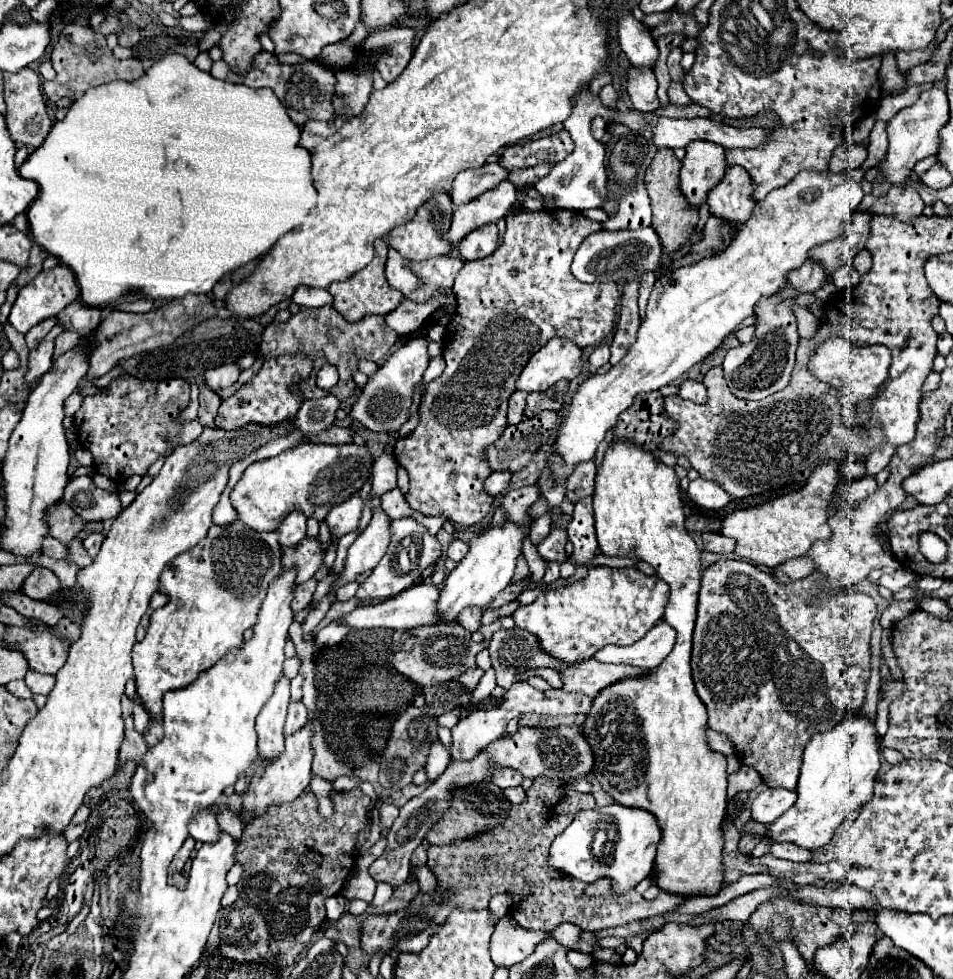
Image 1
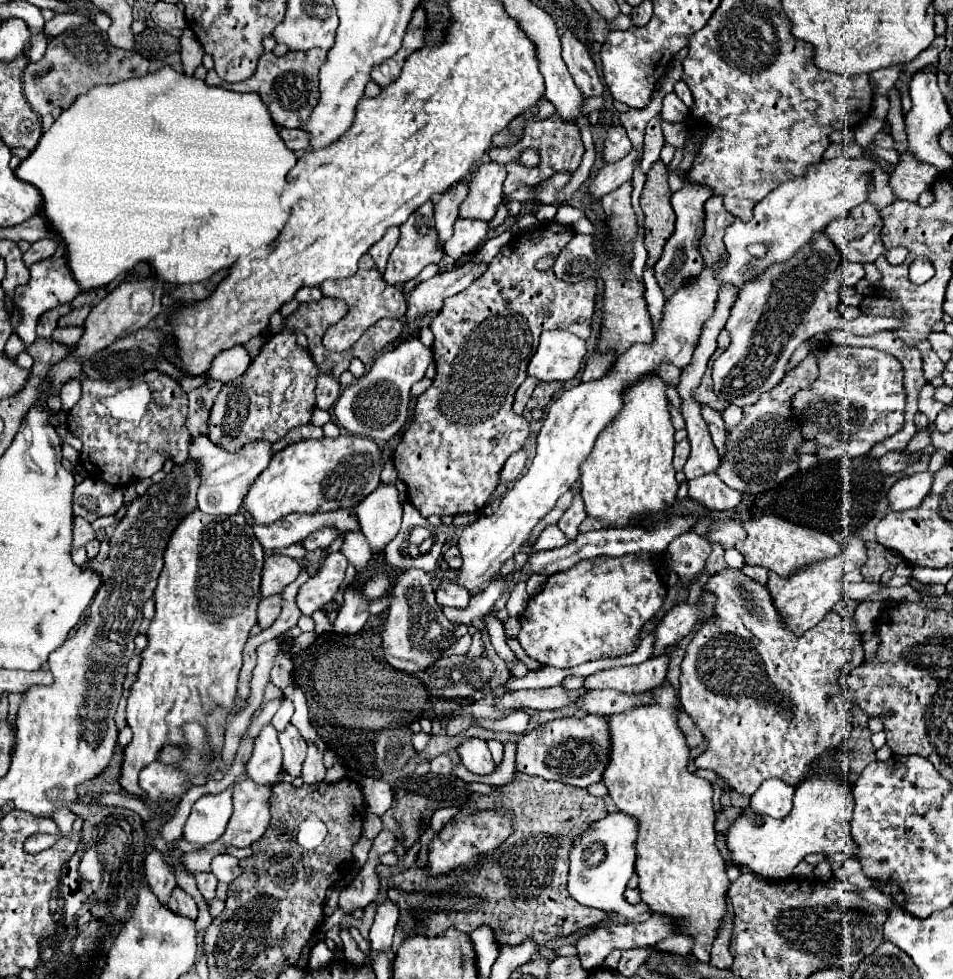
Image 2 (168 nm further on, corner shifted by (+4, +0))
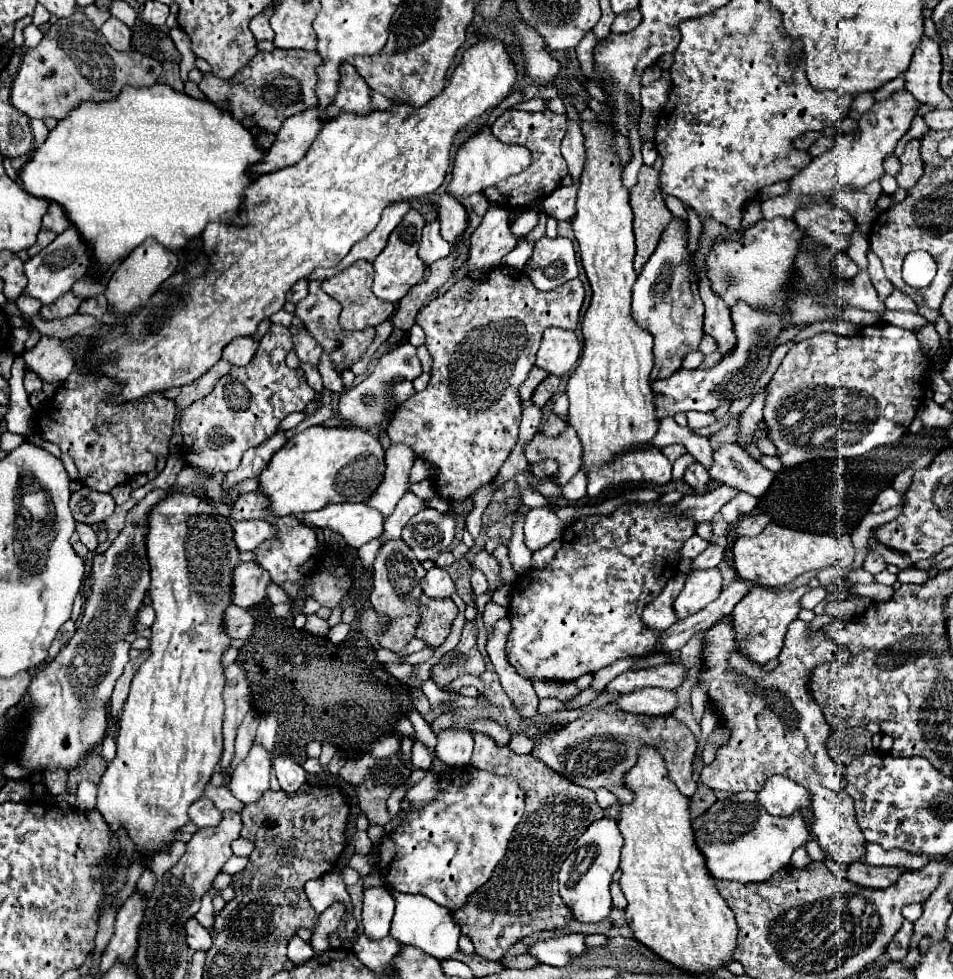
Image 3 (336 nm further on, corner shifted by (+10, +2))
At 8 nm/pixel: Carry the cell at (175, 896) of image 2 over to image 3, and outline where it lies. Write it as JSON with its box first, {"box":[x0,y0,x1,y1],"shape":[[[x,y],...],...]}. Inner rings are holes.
{"box":[186,919,212,951],"shape":[[[190,919],[186,923],[186,941],[192,951],[208,951],[212,947],[210,931],[204,929],[196,919]]]}

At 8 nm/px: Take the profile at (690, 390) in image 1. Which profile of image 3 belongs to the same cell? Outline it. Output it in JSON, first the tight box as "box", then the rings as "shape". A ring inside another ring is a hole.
{"box":[710,445,774,497],"shape":[[[724,445],[714,451],[714,465],[710,469],[710,477],[718,483],[726,483],[750,495],[762,497],[774,479],[774,473],[754,461],[740,447]]]}

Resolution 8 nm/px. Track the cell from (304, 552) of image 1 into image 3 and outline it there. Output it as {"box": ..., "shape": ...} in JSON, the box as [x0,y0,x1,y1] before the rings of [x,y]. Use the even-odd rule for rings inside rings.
{"box":[232,561,270,607],"shape":[[[254,561],[240,563],[232,573],[232,603],[238,607],[252,607],[264,601],[270,575]]]}

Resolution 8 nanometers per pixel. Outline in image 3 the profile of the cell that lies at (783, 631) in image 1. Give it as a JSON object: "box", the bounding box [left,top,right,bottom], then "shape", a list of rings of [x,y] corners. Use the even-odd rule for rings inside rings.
{"box":[698,619,866,869],"shape":[[[730,619],[716,621],[716,625],[710,627],[704,637],[704,663],[708,669],[700,671],[698,677],[708,685],[708,697],[712,705],[716,707],[716,711],[722,715],[722,723],[732,731],[732,737],[724,747],[718,749],[714,763],[702,767],[700,781],[714,791],[742,793],[742,791],[760,791],[766,779],[770,779],[772,775],[782,775],[806,787],[812,793],[812,811],[816,817],[814,827],[812,827],[814,837],[818,839],[828,859],[834,859],[838,865],[848,869],[852,863],[864,861],[866,839],[856,823],[854,799],[846,791],[842,791],[844,769],[826,751],[826,741],[832,733],[832,727],[828,727],[828,721],[824,719],[820,705],[816,705],[812,695],[808,693],[810,671],[820,663],[834,661],[838,655],[840,659],[850,659],[850,653],[842,651],[824,633],[816,631],[808,637],[808,623],[796,619],[788,627],[788,633],[784,639],[784,655],[778,657],[780,659],[778,667],[770,673],[764,673],[762,665],[754,665],[752,661],[748,661],[744,655],[736,651],[736,641],[734,641]]]}

